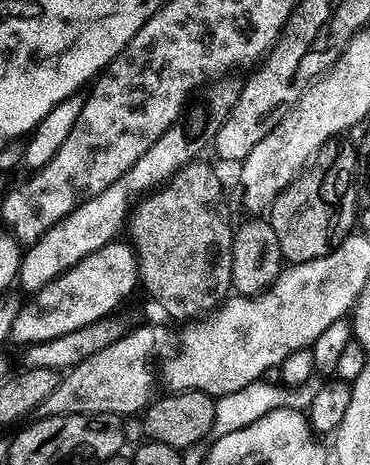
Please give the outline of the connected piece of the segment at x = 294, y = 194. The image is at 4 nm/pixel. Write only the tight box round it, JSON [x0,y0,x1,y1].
[270,172,354,263]

